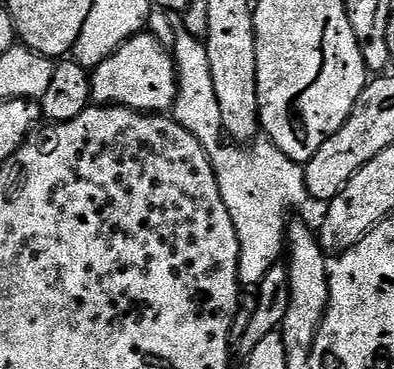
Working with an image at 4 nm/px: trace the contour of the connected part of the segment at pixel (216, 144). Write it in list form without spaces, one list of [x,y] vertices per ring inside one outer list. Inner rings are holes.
[[[173,16],[171,21],[174,31],[172,56],[178,77],[178,95],[174,101],[172,116],[178,125],[184,126],[201,143],[212,163],[220,197],[232,217],[242,247],[239,257],[239,280],[243,286],[256,287],[262,281],[264,273],[281,260],[281,253],[283,256],[288,231],[288,213],[293,207],[308,201],[305,168],[299,162],[288,159],[264,137],[257,138],[247,147],[221,145],[223,138],[219,127],[220,107],[216,100],[216,91],[213,90],[206,44],[201,38],[190,33],[181,16]]]

